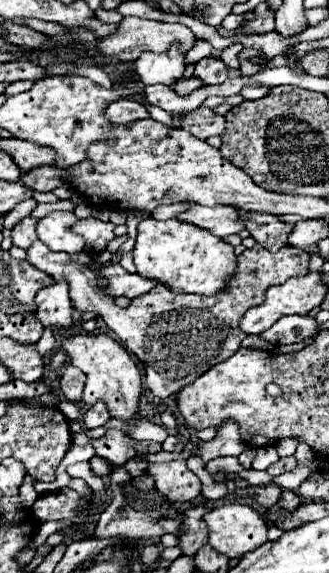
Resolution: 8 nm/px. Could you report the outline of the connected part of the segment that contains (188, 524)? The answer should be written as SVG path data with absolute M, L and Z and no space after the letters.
M208 503L194 505L186 511L184 517L184 527L186 531L180 535L180 549L184 555L196 555L196 551L208 543L208 527L202 519L212 507Z

